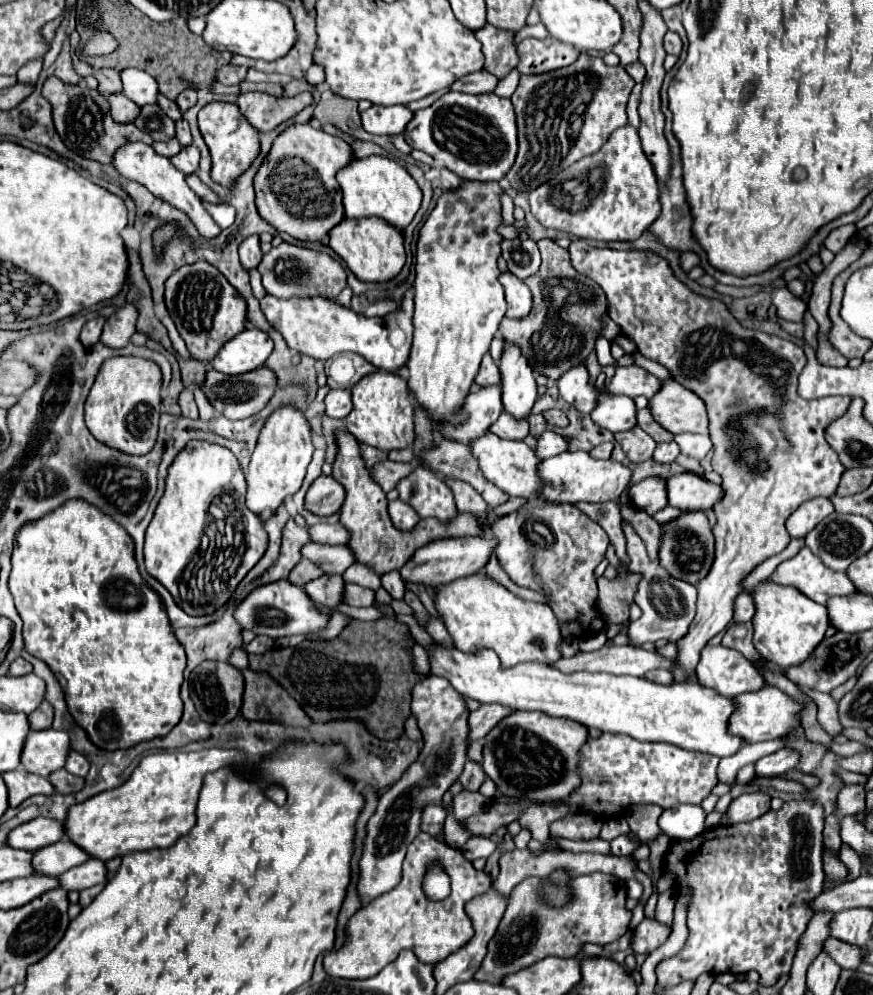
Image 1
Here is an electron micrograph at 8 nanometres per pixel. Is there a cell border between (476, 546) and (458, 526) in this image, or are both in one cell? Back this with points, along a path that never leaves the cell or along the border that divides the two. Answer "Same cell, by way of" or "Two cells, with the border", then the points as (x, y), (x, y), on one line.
Two cells, with the border (400, 570), (413, 557), (415, 551), (418, 551), (426, 544), (437, 541), (437, 539), (483, 536), (488, 532)

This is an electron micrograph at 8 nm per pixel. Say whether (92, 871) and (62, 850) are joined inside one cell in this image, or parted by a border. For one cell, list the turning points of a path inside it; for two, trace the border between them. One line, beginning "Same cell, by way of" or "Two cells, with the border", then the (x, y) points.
Two cells, with the border (58, 878), (65, 871), (81, 865), (81, 863), (84, 863), (89, 858)

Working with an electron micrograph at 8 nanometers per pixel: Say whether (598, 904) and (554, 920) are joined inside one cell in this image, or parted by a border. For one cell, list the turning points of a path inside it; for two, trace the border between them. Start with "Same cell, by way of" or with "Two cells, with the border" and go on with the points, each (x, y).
Same cell, by way of (576, 910)

